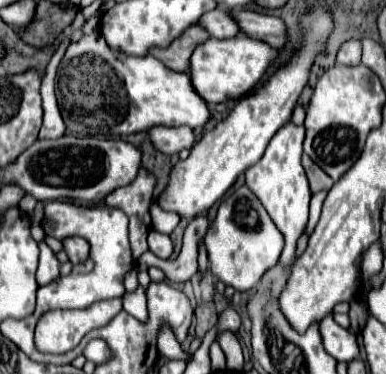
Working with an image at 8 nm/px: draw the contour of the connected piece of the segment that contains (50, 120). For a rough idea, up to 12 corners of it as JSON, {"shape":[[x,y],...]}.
{"shape":[[66,37],[46,65],[42,81],[44,123],[38,139],[58,139],[64,135],[54,97],[54,77],[64,51],[72,43]]}

